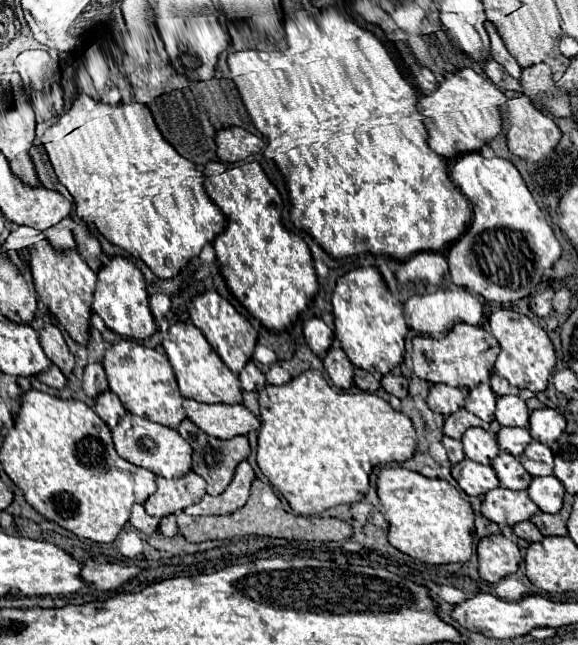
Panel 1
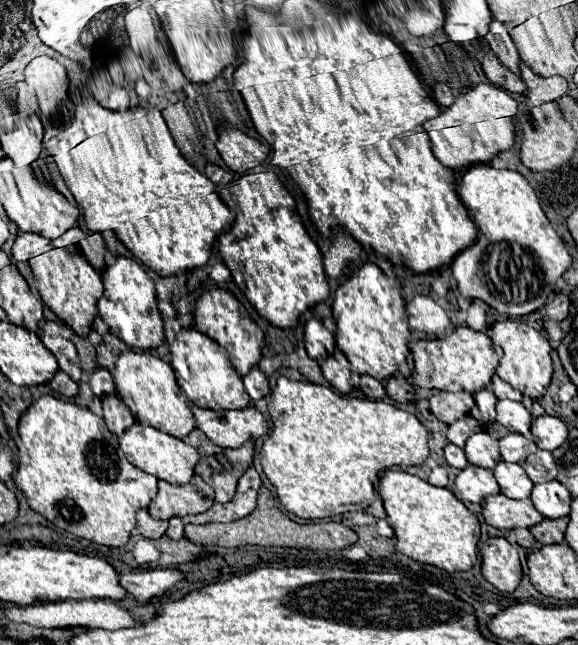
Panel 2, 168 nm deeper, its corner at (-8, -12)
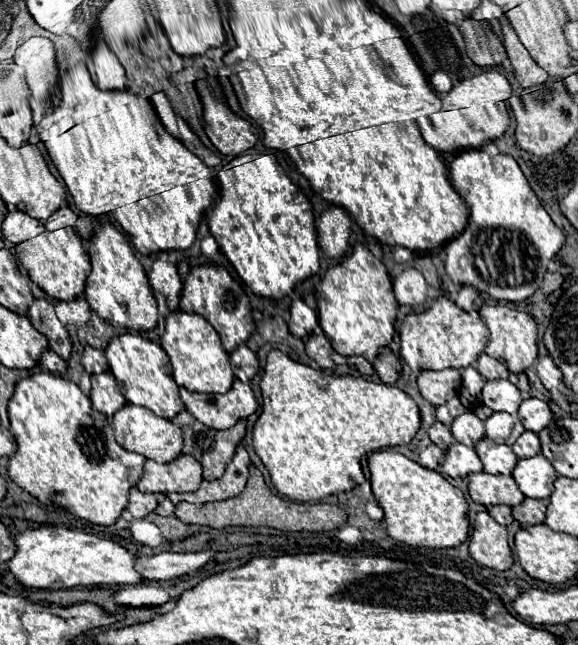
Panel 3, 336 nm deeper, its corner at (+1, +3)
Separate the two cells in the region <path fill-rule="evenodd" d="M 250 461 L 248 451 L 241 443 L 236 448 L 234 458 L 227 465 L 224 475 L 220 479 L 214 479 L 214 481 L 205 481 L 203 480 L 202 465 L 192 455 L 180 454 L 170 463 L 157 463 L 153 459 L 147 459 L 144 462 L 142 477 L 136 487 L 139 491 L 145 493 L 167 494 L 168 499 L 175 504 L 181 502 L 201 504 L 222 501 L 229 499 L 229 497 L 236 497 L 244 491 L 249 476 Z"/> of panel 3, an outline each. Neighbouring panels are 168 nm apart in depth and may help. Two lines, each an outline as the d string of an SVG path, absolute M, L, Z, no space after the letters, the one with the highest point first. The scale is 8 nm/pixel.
M239 444L234 453L234 458L227 465L224 475L214 481L202 480L200 488L194 492L167 494L172 503L208 503L213 501L222 501L229 497L240 495L247 485L249 476L250 456L244 446Z
M180 454L170 463L157 463L153 459L147 459L136 487L139 491L157 495L185 493L198 490L202 480L202 465L192 455Z

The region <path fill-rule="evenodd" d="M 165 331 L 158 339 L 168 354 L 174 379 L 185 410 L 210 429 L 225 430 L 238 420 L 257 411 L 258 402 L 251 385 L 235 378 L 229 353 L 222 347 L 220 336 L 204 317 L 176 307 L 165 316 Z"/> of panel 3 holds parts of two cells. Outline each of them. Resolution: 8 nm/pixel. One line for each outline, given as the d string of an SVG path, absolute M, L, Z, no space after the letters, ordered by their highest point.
M178 307L173 308L165 318L165 331L158 342L170 358L177 385L204 394L223 394L230 390L236 378L231 369L229 353L222 347L220 336L212 325L204 317L181 311Z
M235 379L230 390L223 394L196 393L181 386L179 386L179 394L185 410L192 414L197 421L210 429L225 430L233 427L240 419L246 420L249 415L257 411L258 402L250 386L248 383Z

